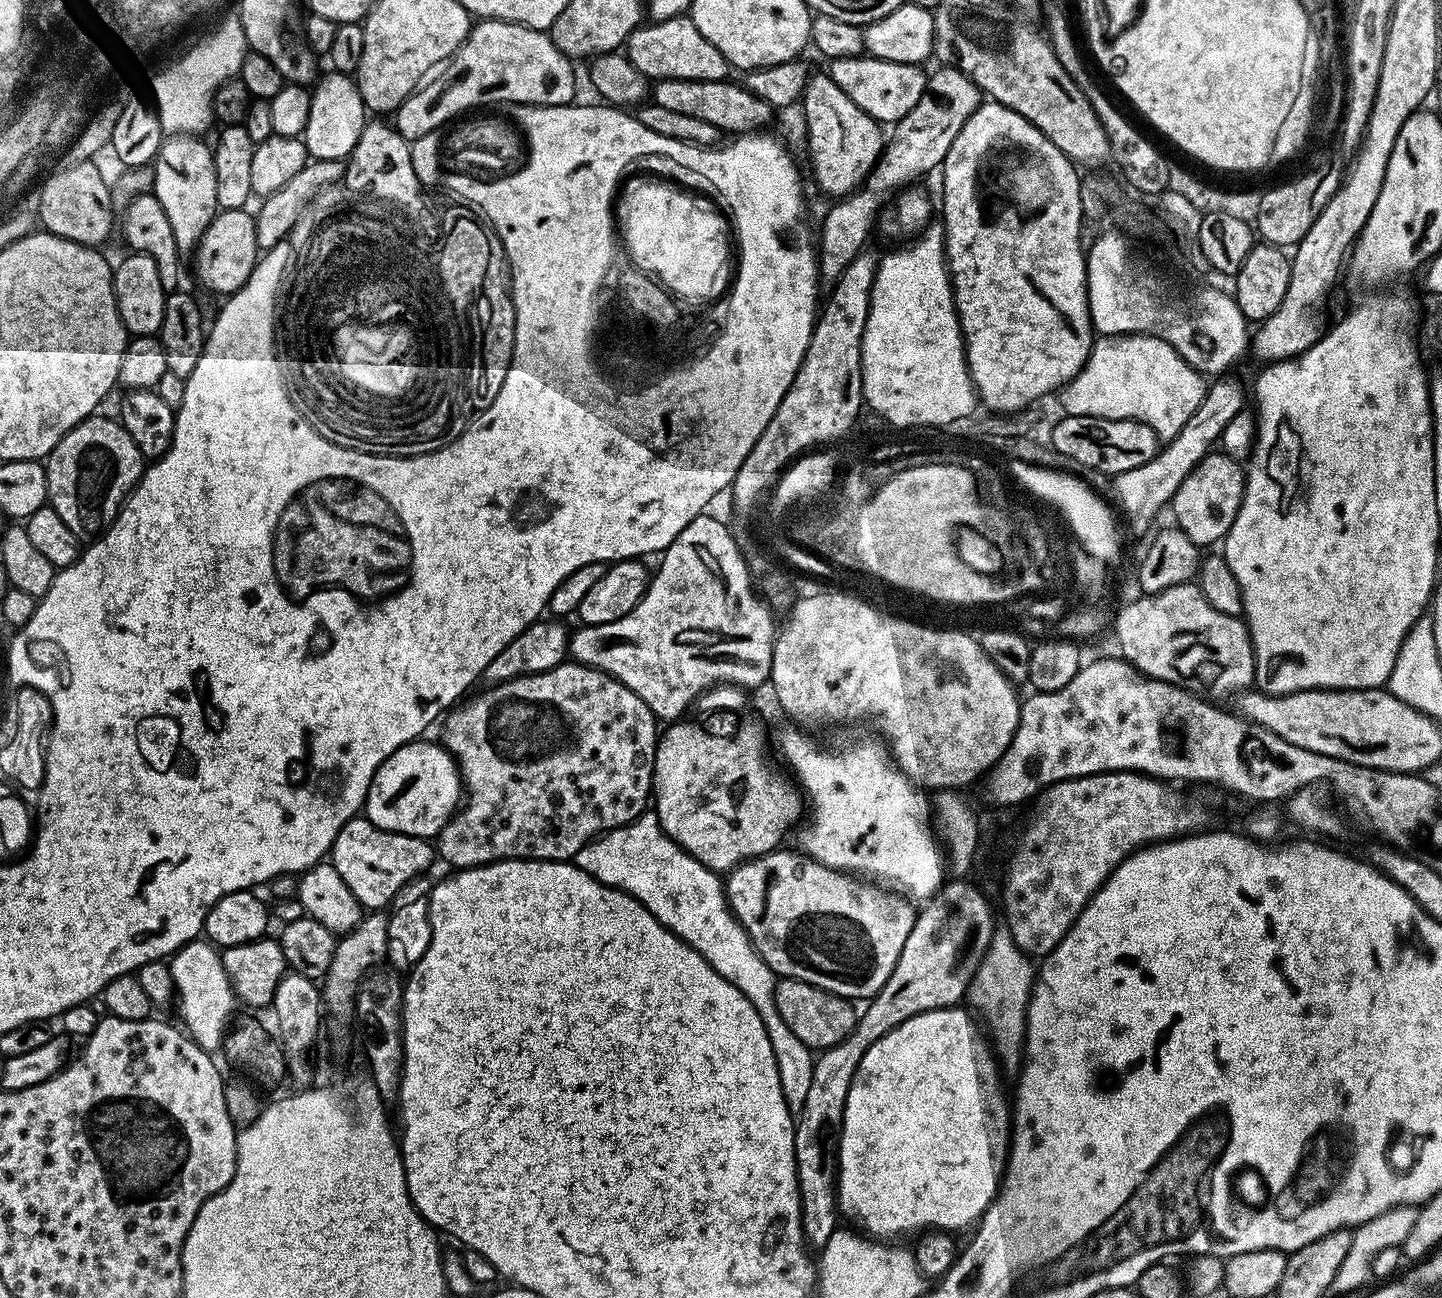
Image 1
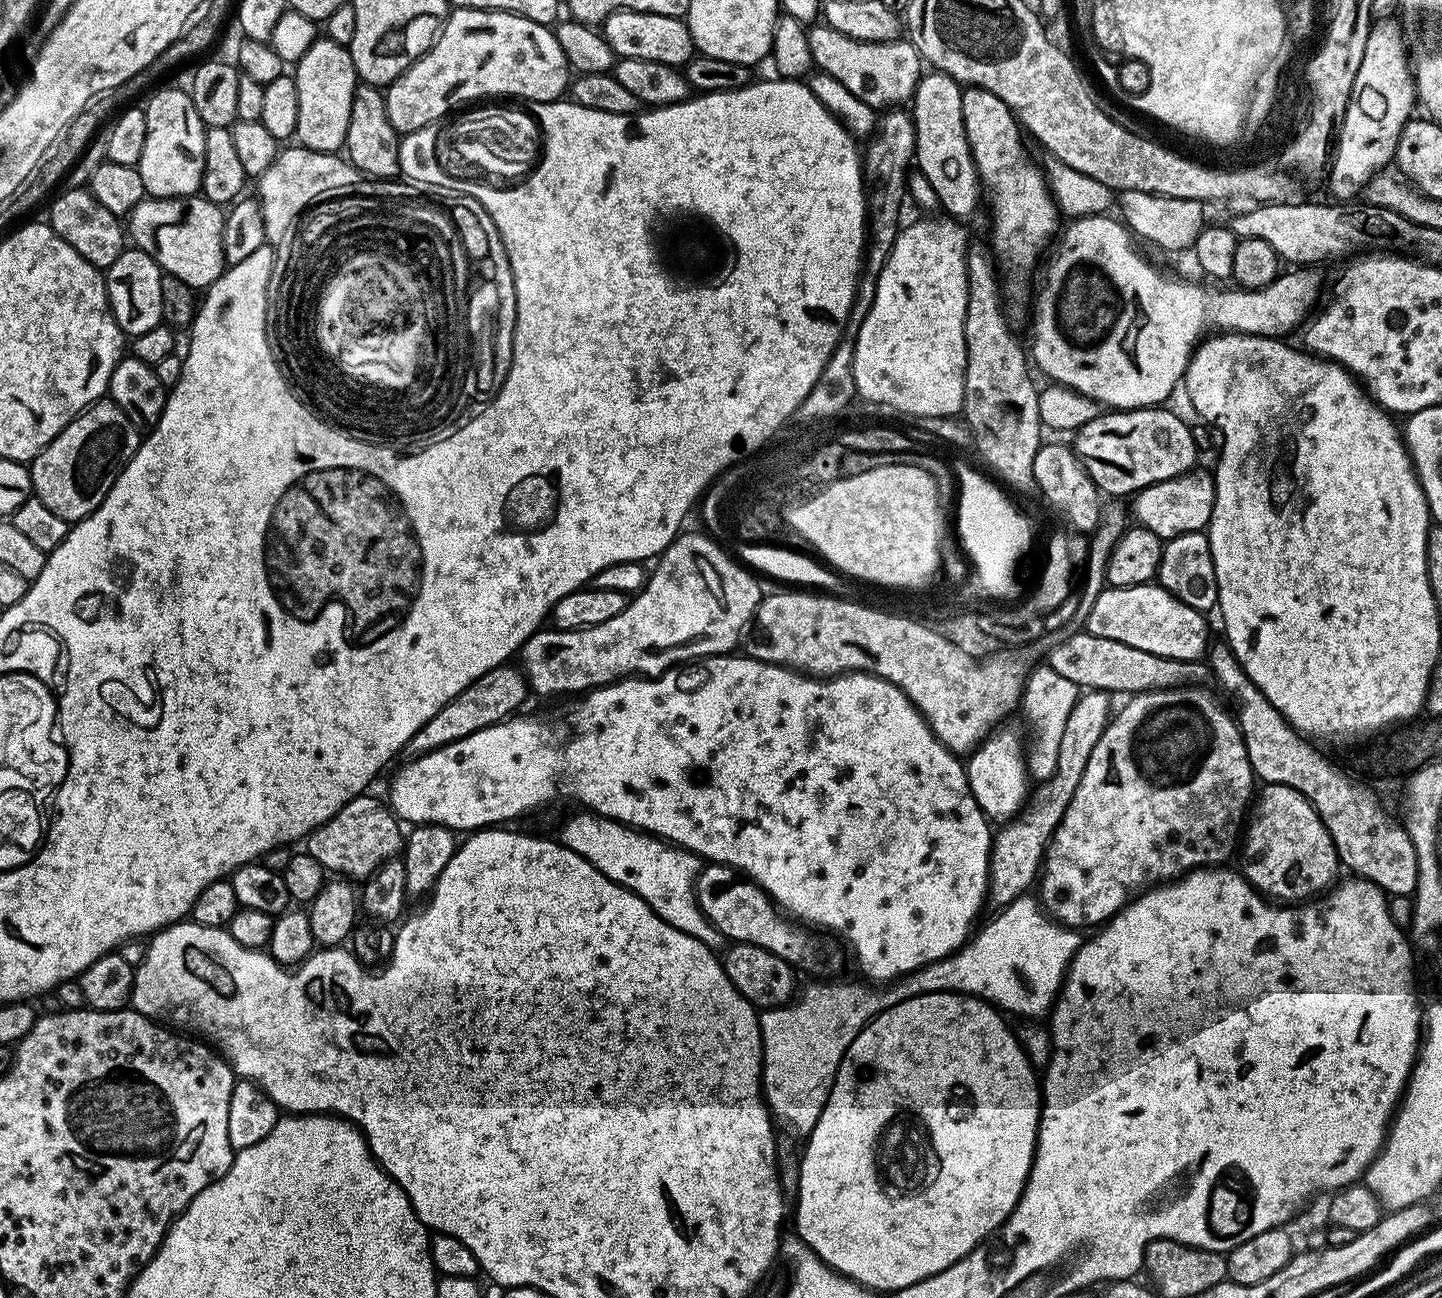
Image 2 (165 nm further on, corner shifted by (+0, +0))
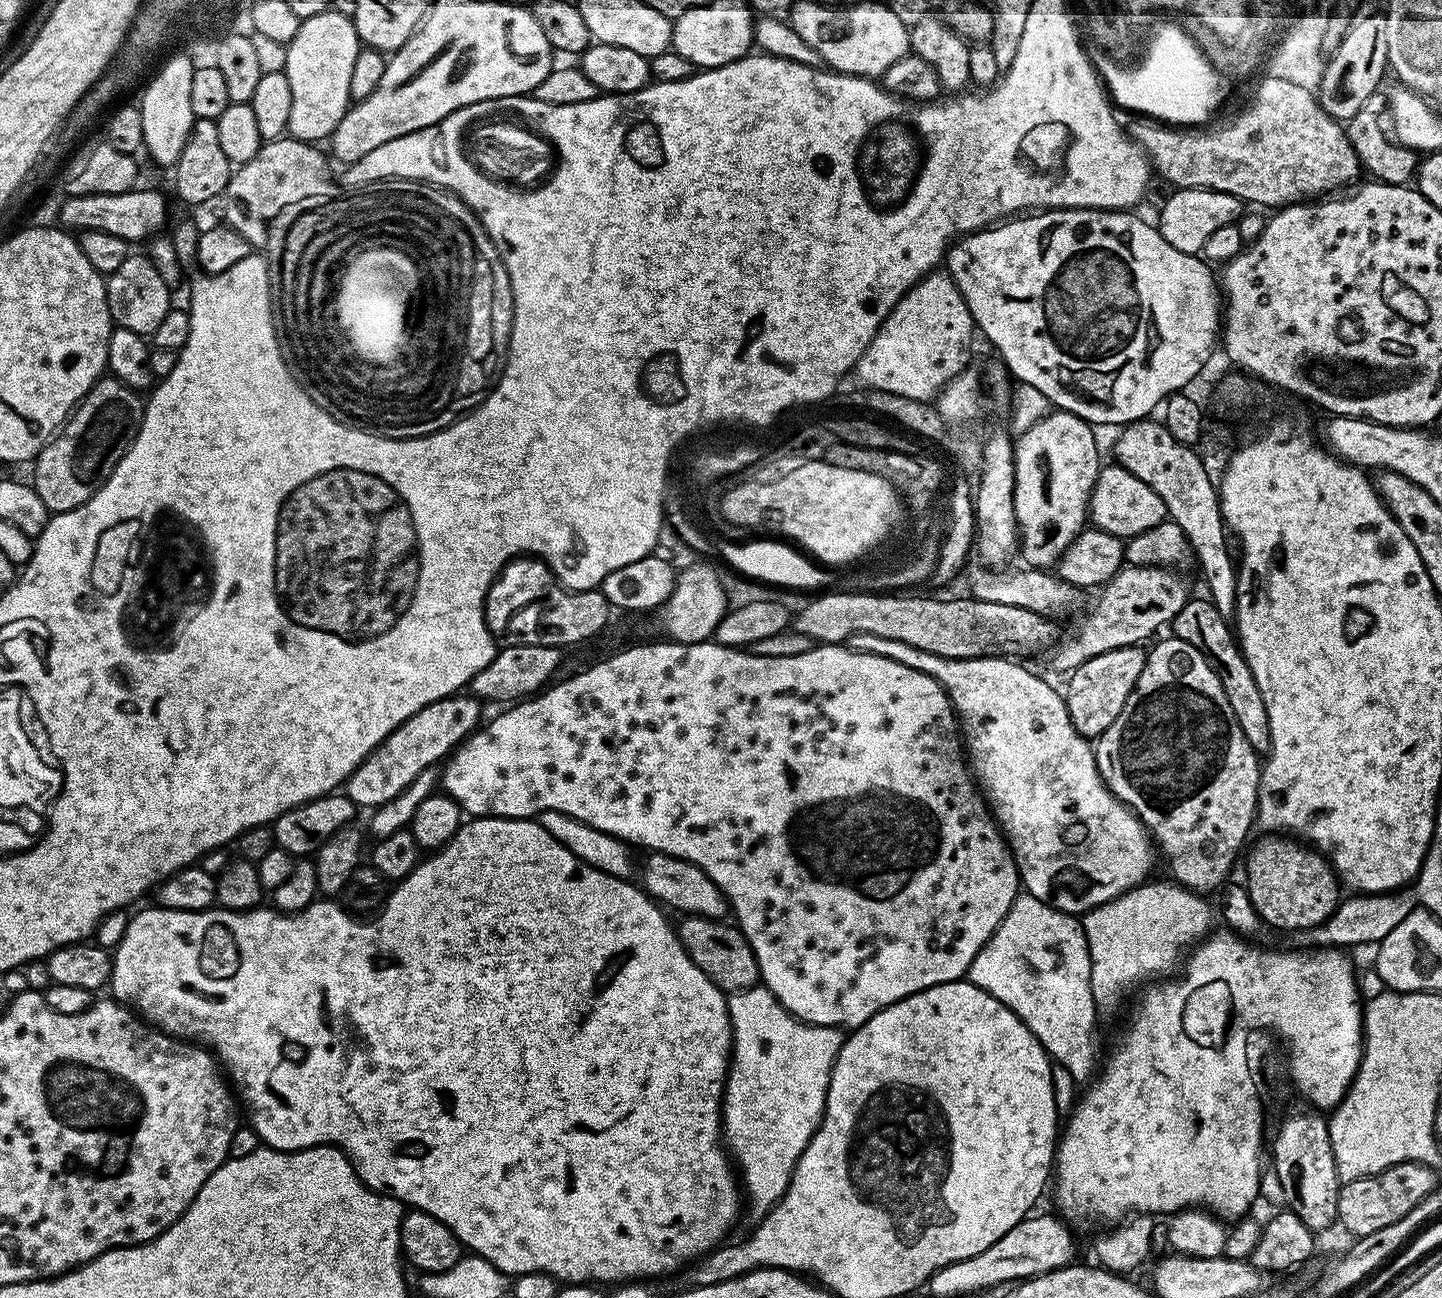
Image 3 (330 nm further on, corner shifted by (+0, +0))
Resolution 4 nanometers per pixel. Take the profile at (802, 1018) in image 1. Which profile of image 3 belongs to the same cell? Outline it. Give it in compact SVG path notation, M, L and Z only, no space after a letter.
M684 916L681 921L678 935L686 954L690 954L694 966L698 966L698 970L702 970L702 974L706 974L706 978L710 978L721 992L744 992L761 983L758 958L735 923L711 920L705 916Z

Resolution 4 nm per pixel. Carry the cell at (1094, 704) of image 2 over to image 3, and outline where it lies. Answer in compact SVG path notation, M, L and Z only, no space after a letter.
M1140 646L1110 650L1106 654L1098 654L1098 658L1090 658L1090 662L1082 662L1082 666L1071 672L1067 677L1068 689L1063 689L1062 695L1070 722L1074 722L1074 730L1078 730L1078 734L1092 742L1110 730L1114 718L1122 714L1122 706L1126 706L1126 698L1130 698L1138 682L1138 674L1142 674L1145 655L1145 649Z

